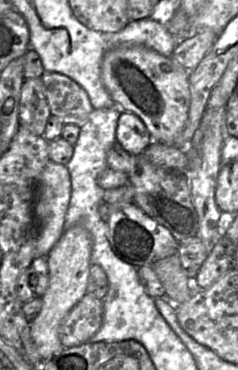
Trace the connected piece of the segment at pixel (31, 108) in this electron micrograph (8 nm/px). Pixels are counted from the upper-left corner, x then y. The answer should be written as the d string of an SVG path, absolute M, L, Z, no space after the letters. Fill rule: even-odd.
M42 77L25 79L19 102L20 126L35 135L43 136L50 116Z

